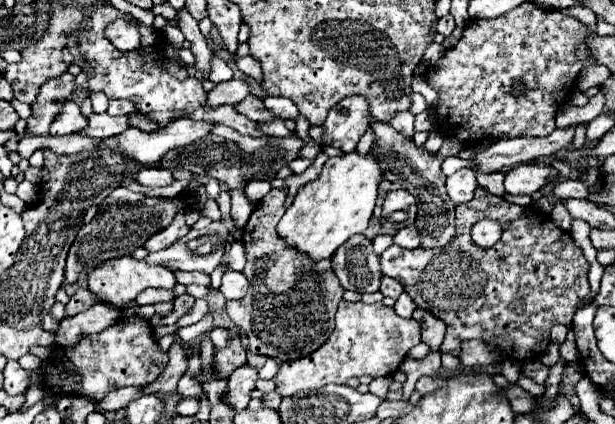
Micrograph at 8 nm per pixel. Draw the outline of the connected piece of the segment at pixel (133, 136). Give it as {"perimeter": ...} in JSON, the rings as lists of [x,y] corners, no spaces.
{"perimeter":[[[178,118],[156,132],[142,132],[138,128],[128,128],[120,136],[108,138],[108,144],[112,144],[112,148],[120,148],[124,156],[132,156],[144,166],[148,166],[148,164],[158,164],[160,158],[170,148],[186,146],[206,136],[212,130],[212,126],[214,126],[212,122]]]}

